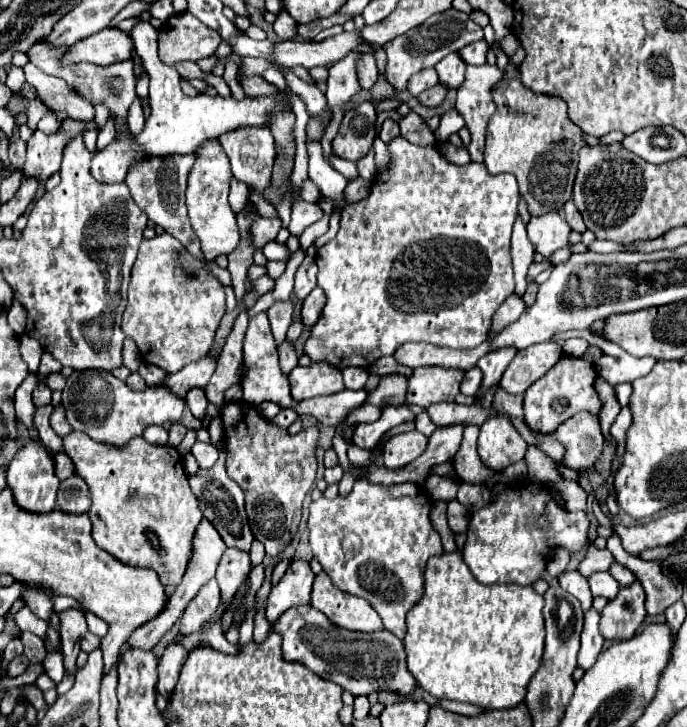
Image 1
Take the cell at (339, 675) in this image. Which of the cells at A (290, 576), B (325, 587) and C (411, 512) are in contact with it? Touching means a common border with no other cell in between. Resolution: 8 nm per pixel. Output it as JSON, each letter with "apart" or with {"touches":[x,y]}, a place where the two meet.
{"A":{"touches":[287,609]},"B":{"touches":[341,626]},"C":{"touches":[393,634]}}

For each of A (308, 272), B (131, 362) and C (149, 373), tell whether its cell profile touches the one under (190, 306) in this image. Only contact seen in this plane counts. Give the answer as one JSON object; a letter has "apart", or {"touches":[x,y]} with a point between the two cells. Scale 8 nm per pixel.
{"A":"apart","B":{"touches":[137,348]},"C":{"touches":[155,366]}}

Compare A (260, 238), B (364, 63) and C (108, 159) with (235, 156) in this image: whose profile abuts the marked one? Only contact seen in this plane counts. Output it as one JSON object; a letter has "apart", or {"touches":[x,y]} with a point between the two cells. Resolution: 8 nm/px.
{"A":{"touches":[268,218]},"B":"apart","C":{"touches":[242,128]}}

